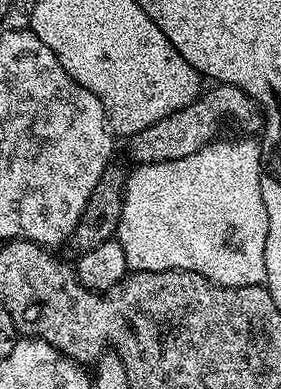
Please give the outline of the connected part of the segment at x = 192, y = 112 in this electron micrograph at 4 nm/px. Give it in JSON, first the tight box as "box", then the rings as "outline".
{"box":[127,83,264,164],"outline":[[[216,83],[213,91],[205,90],[186,109],[178,109],[162,121],[154,121],[146,125],[138,133],[127,136],[128,155],[133,164],[161,163],[162,161],[178,161],[178,157],[190,157],[190,153],[198,153],[208,143],[217,138],[223,123],[233,123],[241,127],[244,133],[256,133],[264,126],[264,113],[242,89],[229,83]]]}

